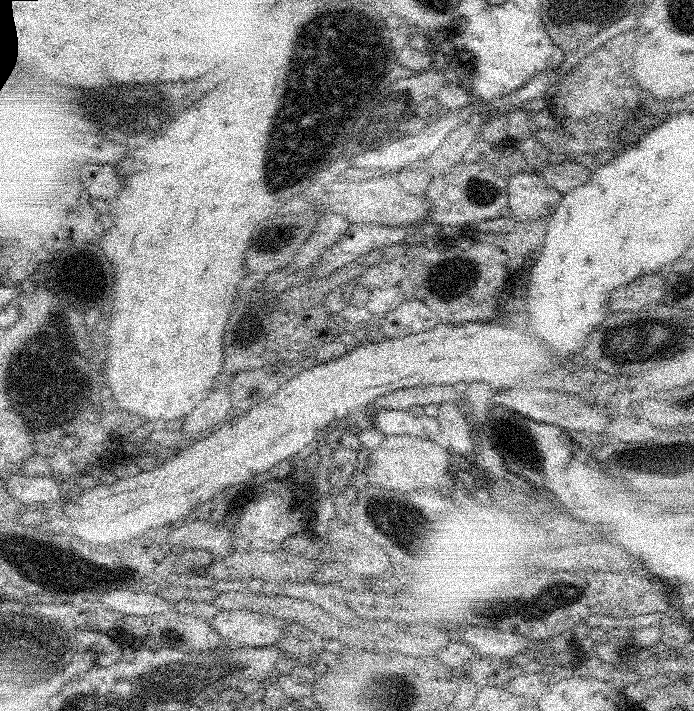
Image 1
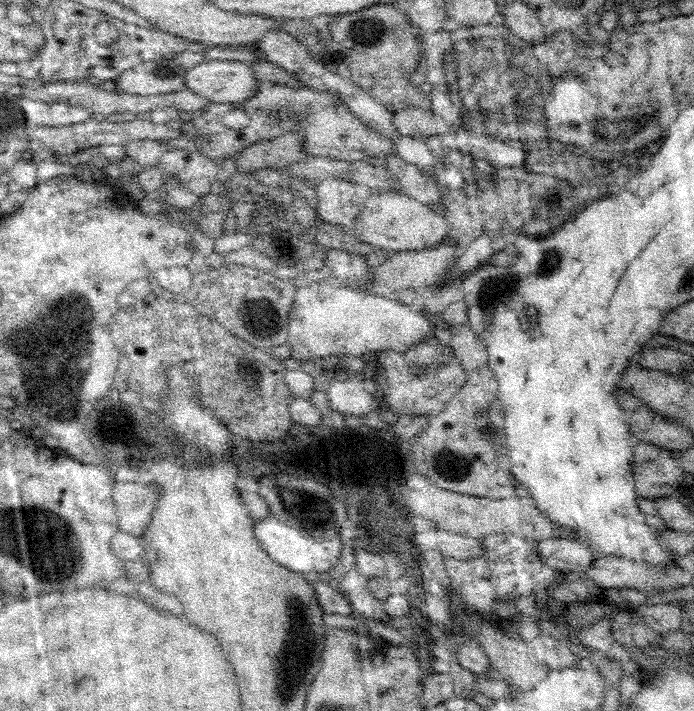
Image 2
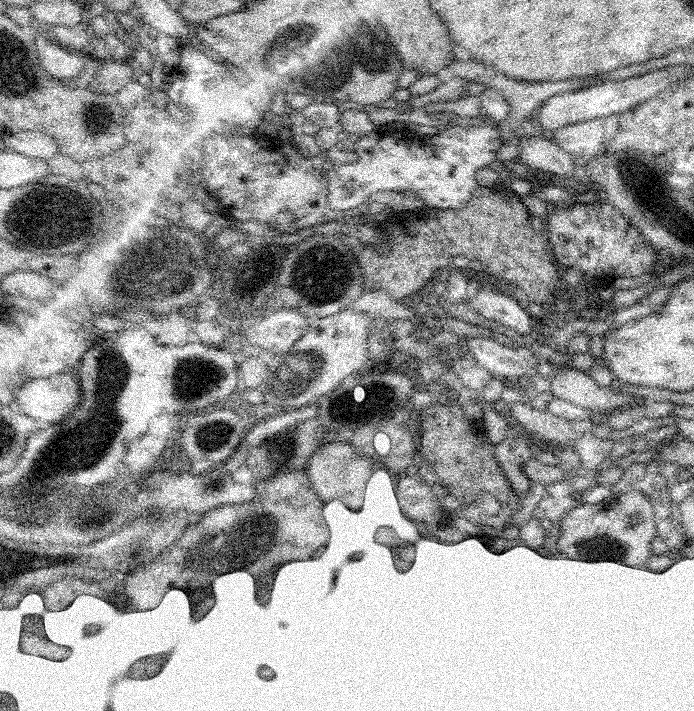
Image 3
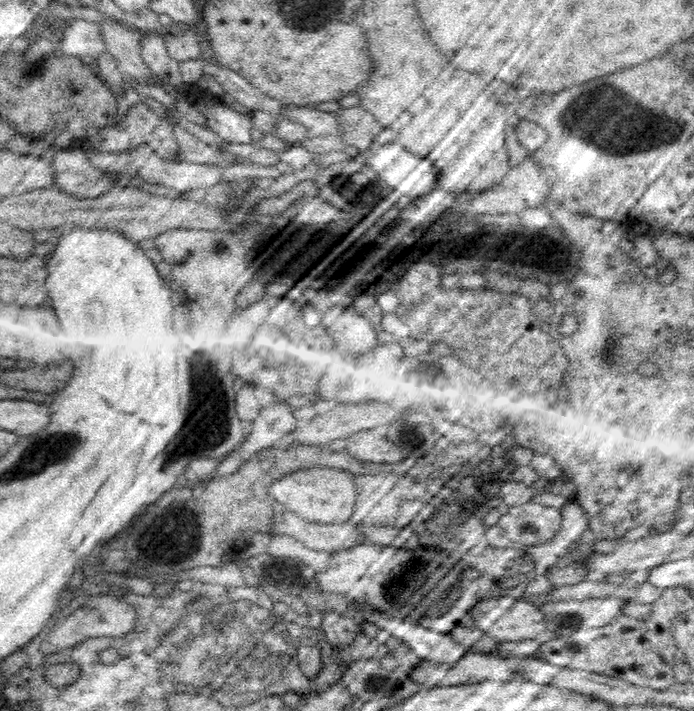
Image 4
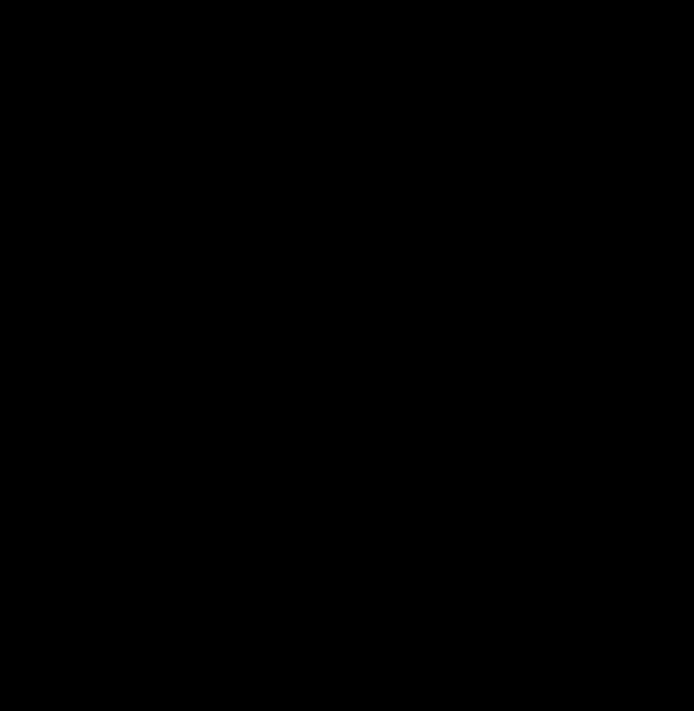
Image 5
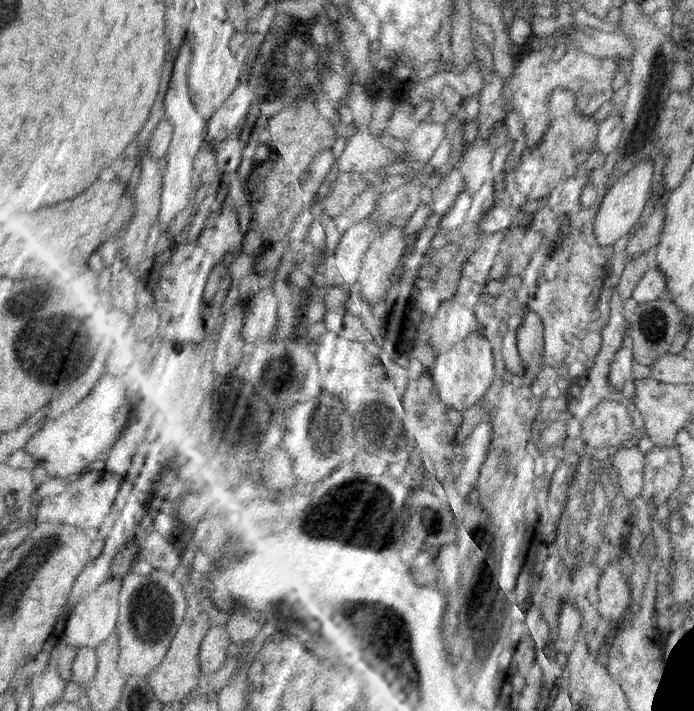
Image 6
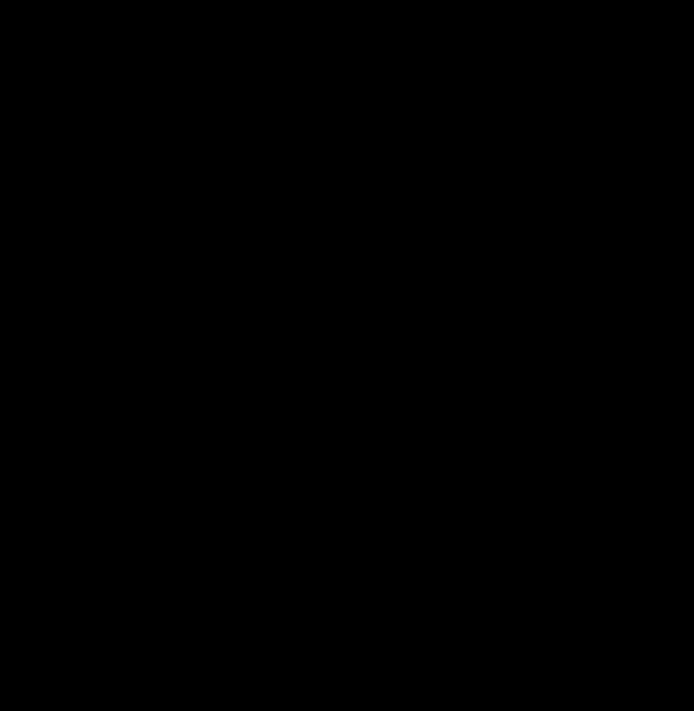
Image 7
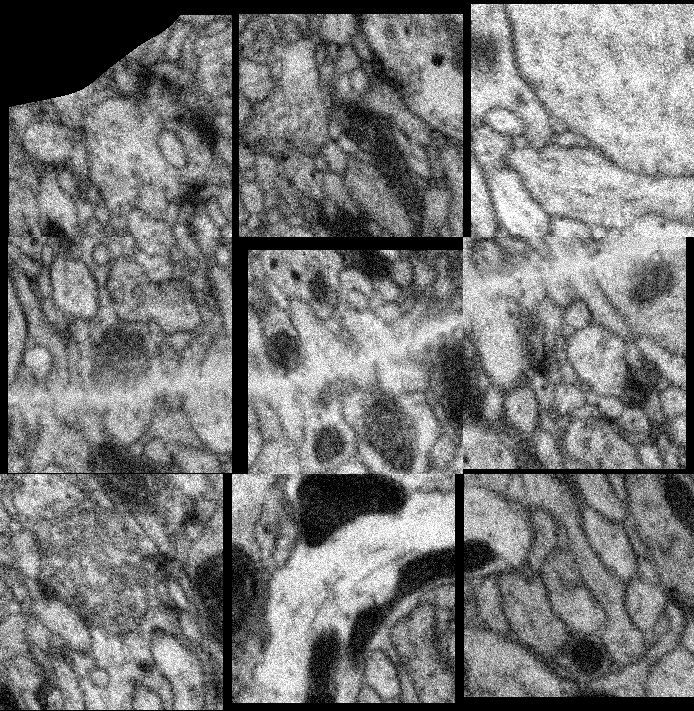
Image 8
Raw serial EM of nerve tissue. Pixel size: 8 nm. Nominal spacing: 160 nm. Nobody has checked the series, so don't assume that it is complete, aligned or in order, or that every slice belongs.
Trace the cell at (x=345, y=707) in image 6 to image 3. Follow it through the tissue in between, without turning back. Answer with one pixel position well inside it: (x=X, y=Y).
(x=47, y=402)

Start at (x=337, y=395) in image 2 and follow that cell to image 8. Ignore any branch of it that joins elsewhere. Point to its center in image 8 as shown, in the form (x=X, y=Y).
(x=373, y=336)

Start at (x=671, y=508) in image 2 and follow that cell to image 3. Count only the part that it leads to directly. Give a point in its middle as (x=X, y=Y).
(x=56, y=216)

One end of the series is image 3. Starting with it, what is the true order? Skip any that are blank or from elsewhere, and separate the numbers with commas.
3, 6, 8, 4, 2, 1

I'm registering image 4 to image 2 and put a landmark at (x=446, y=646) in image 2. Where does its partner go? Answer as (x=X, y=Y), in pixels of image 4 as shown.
(x=203, y=80)

